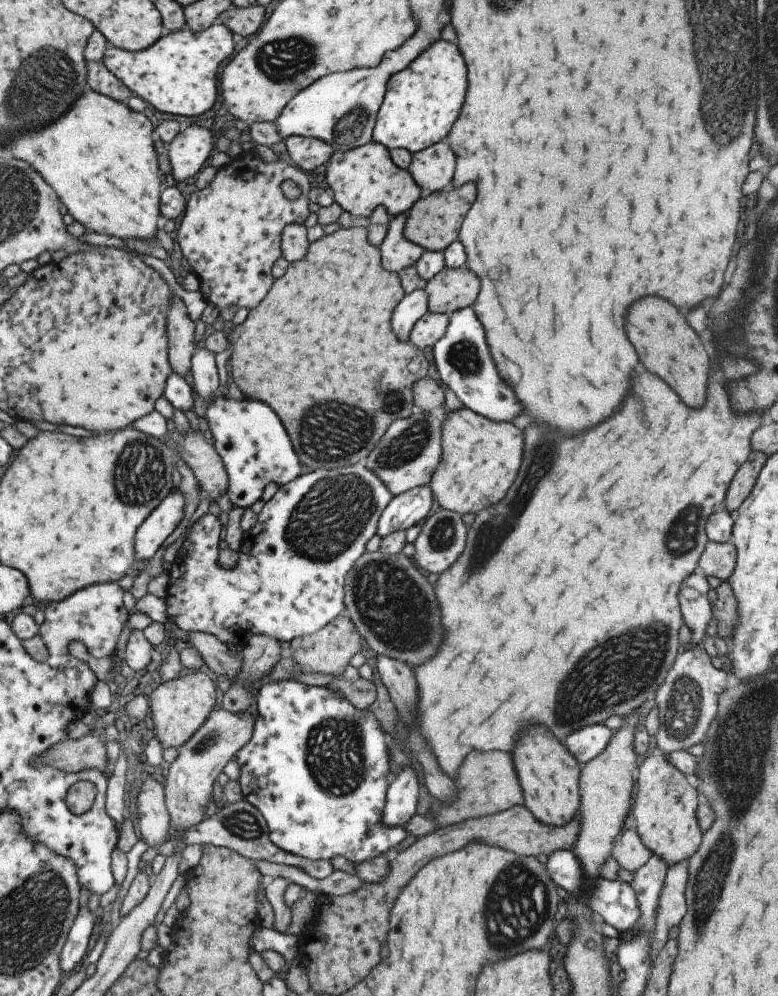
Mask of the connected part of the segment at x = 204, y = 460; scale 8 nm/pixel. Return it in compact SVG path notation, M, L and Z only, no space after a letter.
M190 428L188 436L183 438L177 430L168 432L165 443L173 450L180 451L184 462L194 471L195 477L204 492L216 502L229 487L228 473L214 445L208 444L199 430L195 434Z

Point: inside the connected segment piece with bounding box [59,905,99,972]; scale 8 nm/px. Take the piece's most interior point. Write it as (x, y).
(76, 946)

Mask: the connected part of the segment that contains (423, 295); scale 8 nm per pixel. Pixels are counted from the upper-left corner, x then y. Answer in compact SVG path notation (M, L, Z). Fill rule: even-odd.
M418 289L404 295L404 300L396 306L392 314L392 330L400 340L409 341L412 327L429 312L429 300L425 289Z

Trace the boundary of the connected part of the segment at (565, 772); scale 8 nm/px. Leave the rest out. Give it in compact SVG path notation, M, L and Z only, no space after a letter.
M528 726L510 756L520 778L523 804L540 822L561 827L578 814L581 805L580 763L554 738L554 734L550 734L550 730L544 730L544 726Z

